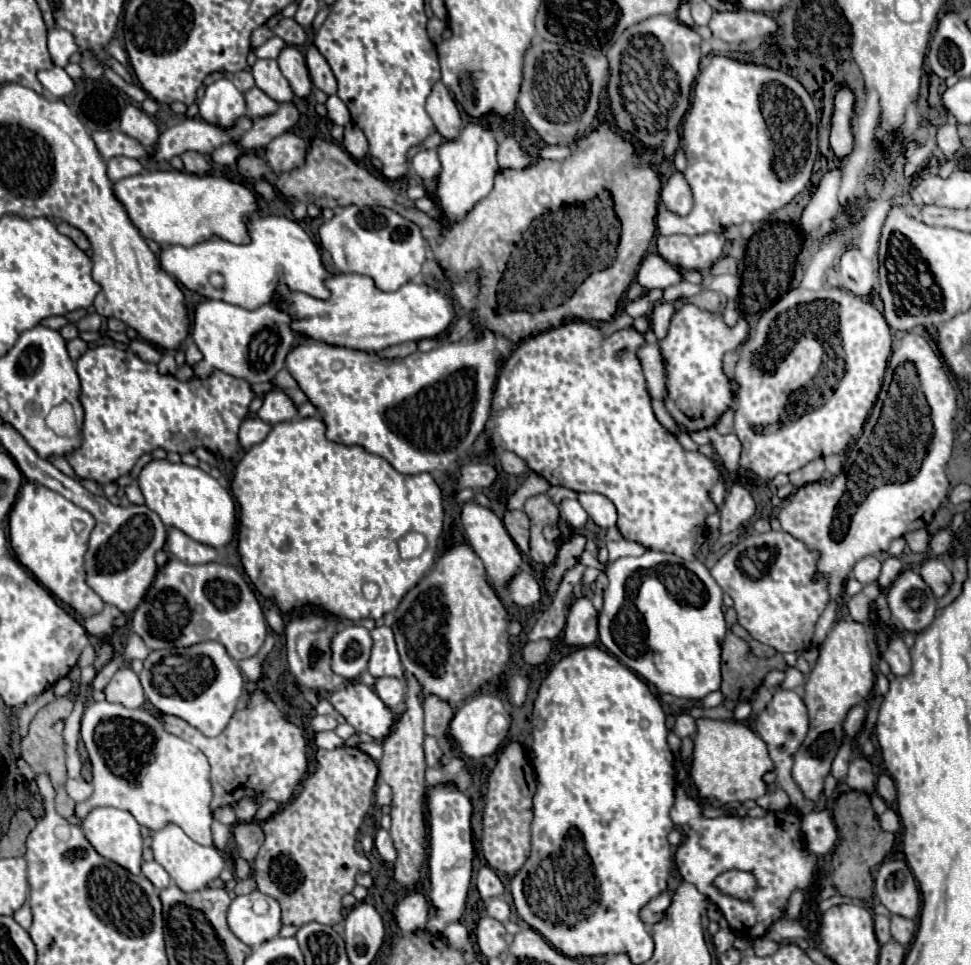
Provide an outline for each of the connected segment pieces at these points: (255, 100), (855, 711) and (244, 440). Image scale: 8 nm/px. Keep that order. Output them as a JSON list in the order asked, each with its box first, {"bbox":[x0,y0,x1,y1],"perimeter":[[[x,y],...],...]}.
[{"bbox":[245,86,277,118],"perimeter":[[[253,86],[249,92],[245,92],[245,102],[247,102],[247,110],[249,116],[257,118],[257,116],[267,116],[269,112],[277,110],[277,102],[273,98],[269,98],[263,90],[259,90],[257,86]]]},{"bbox":[843,706,865,738],"perimeter":[[[857,706],[857,708],[851,708],[849,710],[849,714],[847,714],[847,718],[845,718],[845,724],[843,724],[843,728],[845,728],[845,734],[849,736],[849,738],[855,738],[861,730],[863,730],[863,724],[865,724],[865,706]]]},{"bbox":[239,416,271,450],"perimeter":[[[249,416],[243,420],[241,428],[239,428],[239,446],[243,450],[251,448],[253,444],[259,444],[261,440],[265,440],[265,436],[269,434],[271,426],[265,424],[263,420],[259,420],[257,416]]]}]

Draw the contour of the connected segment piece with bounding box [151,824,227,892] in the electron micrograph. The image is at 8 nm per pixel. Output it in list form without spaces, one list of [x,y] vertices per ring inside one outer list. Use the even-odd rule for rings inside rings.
[[[169,824],[163,830],[153,832],[151,836],[153,836],[151,848],[153,848],[155,860],[169,872],[169,876],[175,880],[175,884],[185,892],[195,892],[195,890],[207,888],[227,866],[223,854],[217,852],[215,846],[205,848],[205,846],[189,840],[189,836],[185,836],[185,832],[181,832],[181,828],[177,828],[175,824]]]

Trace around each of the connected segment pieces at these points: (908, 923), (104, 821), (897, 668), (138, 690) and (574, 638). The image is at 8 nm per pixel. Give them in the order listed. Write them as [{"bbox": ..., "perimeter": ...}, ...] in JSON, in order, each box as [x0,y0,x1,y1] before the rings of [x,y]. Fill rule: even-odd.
[{"bbox":[891,914,915,946],"perimeter":[[[893,914],[891,916],[891,934],[893,934],[893,940],[909,946],[909,942],[913,940],[913,934],[915,934],[915,920]]]},{"bbox":[81,808,143,874],"perimeter":[[[93,808],[85,820],[81,830],[85,832],[87,840],[93,844],[93,848],[105,856],[107,860],[113,860],[115,864],[123,866],[125,870],[129,870],[131,874],[141,874],[141,852],[143,852],[143,838],[139,832],[139,824],[137,820],[125,812],[125,810],[117,810],[117,808]]]},{"bbox":[883,636,911,676],"perimeter":[[[895,636],[891,638],[883,658],[887,660],[887,664],[891,666],[891,672],[895,676],[907,676],[911,672],[911,658],[909,658],[909,648],[905,646],[905,642]]]},{"bbox":[105,666,145,708],"perimeter":[[[123,666],[113,674],[111,682],[105,688],[105,698],[109,702],[123,704],[125,708],[145,706],[145,694],[143,694],[139,676],[129,666]]]},{"bbox":[565,598,597,646],"perimeter":[[[579,598],[573,602],[567,614],[565,642],[569,646],[591,646],[597,640],[597,610],[589,598]]]}]

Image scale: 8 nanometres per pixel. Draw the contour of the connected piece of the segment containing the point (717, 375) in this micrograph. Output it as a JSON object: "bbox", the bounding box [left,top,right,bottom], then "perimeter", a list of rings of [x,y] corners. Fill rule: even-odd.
{"bbox":[659,304,749,432],"perimeter":[[[683,304],[673,314],[671,324],[669,324],[669,332],[659,342],[659,350],[663,352],[661,356],[663,356],[663,364],[665,364],[665,386],[667,386],[667,394],[665,394],[663,402],[665,402],[667,412],[679,424],[679,428],[683,428],[685,432],[697,432],[703,428],[711,428],[717,424],[721,414],[733,406],[739,386],[733,378],[729,378],[723,372],[723,356],[725,356],[725,352],[739,348],[747,340],[747,334],[749,334],[749,324],[745,318],[739,318],[735,326],[727,326],[721,314],[701,310],[695,304]]]}

